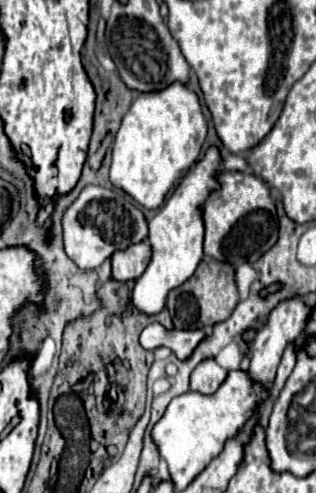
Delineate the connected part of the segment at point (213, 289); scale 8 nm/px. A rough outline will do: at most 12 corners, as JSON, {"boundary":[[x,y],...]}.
{"boundary":[[203,258],[169,292],[175,328],[209,328],[239,302],[235,268]]}

